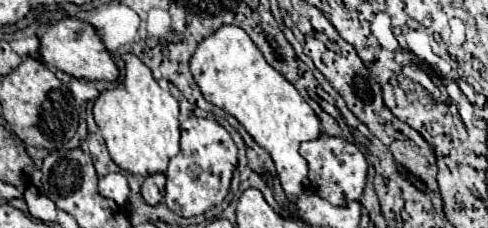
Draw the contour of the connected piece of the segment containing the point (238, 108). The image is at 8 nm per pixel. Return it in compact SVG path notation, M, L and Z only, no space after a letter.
M221 26L197 46L191 58L191 72L205 100L235 116L253 140L269 152L285 194L297 200L307 192L307 160L299 154L299 144L317 140L323 134L321 120L295 86L267 64L249 34L239 26Z

